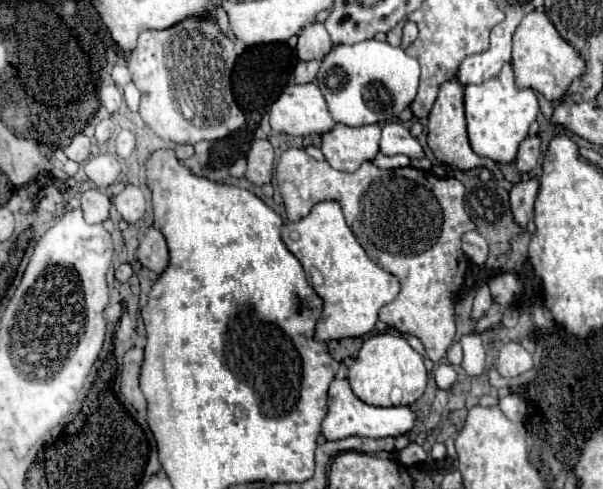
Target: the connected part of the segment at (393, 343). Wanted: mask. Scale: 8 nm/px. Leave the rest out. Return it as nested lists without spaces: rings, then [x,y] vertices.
[[[397,334],[365,338],[355,362],[349,366],[347,378],[355,396],[371,406],[411,406],[427,388],[427,368],[421,354]]]

